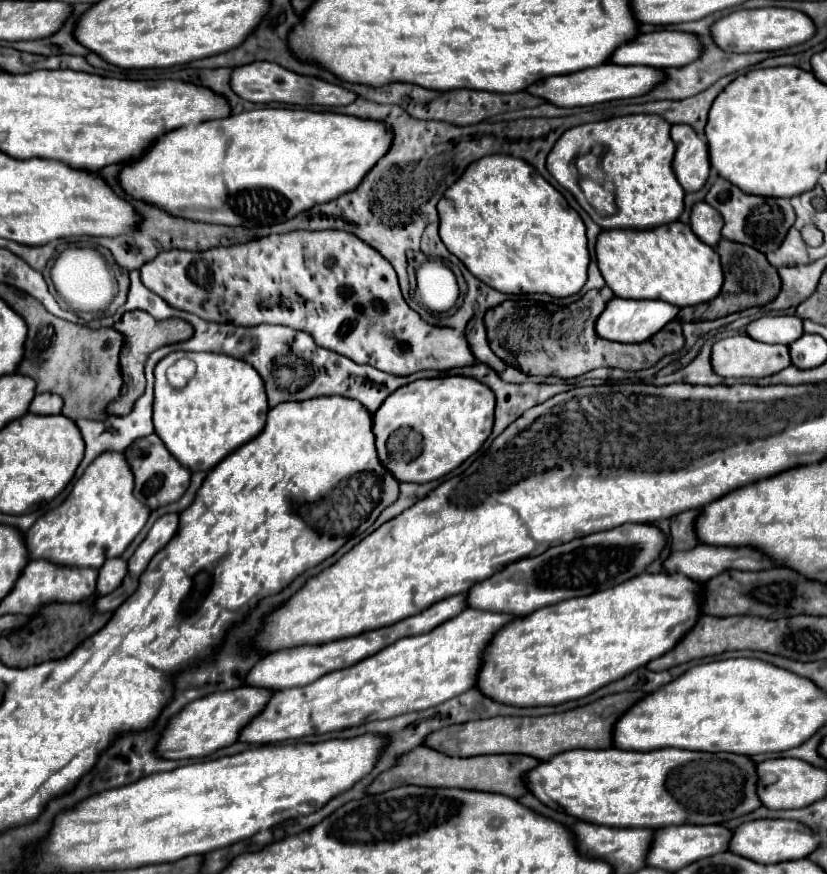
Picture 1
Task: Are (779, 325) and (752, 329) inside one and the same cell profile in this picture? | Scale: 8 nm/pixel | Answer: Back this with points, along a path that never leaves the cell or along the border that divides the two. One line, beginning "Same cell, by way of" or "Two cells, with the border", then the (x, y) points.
Same cell, by way of (766, 328)

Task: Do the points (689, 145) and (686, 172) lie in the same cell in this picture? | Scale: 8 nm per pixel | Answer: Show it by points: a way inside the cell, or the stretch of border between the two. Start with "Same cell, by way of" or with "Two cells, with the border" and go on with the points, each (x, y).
Same cell, by way of (681, 169)

